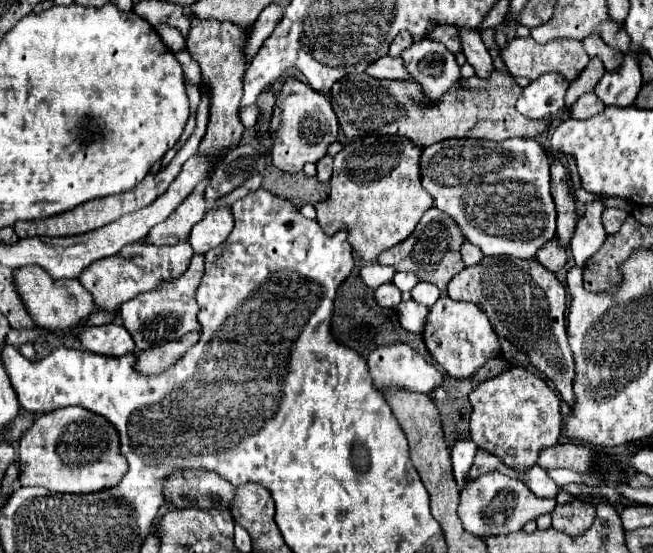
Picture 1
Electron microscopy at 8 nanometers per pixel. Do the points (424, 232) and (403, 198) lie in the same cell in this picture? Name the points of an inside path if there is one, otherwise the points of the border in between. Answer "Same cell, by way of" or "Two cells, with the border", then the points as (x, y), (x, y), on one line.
Two cells, with the border (376, 262), (377, 257), (383, 251), (391, 249), (391, 247), (410, 237), (423, 213), (433, 206)

